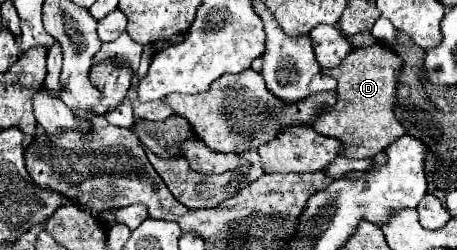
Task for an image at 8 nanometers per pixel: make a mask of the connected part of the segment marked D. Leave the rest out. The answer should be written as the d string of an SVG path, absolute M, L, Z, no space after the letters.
M382 44L354 48L340 66L324 72L338 80L338 102L314 124L314 130L346 142L344 154L348 158L376 156L406 134L406 128L394 116L398 76L402 72L402 58L396 52Z

